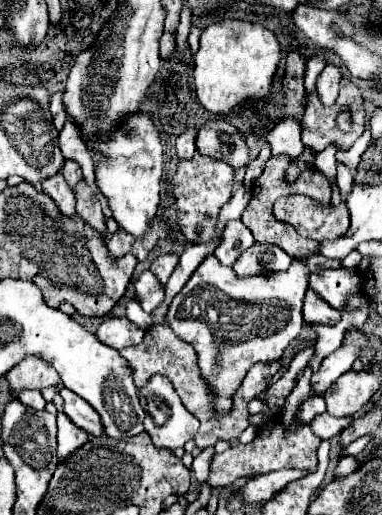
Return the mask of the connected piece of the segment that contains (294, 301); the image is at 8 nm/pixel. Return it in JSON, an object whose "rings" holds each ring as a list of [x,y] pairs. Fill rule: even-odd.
{"rings":[[[209,255],[175,295],[167,313],[169,327],[177,337],[193,345],[201,379],[207,381],[209,391],[215,397],[213,409],[217,415],[231,411],[233,395],[253,363],[279,359],[299,337],[303,327],[301,307],[307,285],[309,269],[297,259],[293,259],[289,269],[281,273],[237,277],[231,267],[221,265],[217,257]],[[209,313],[225,313],[225,341],[215,339],[211,325],[207,323]]]}

